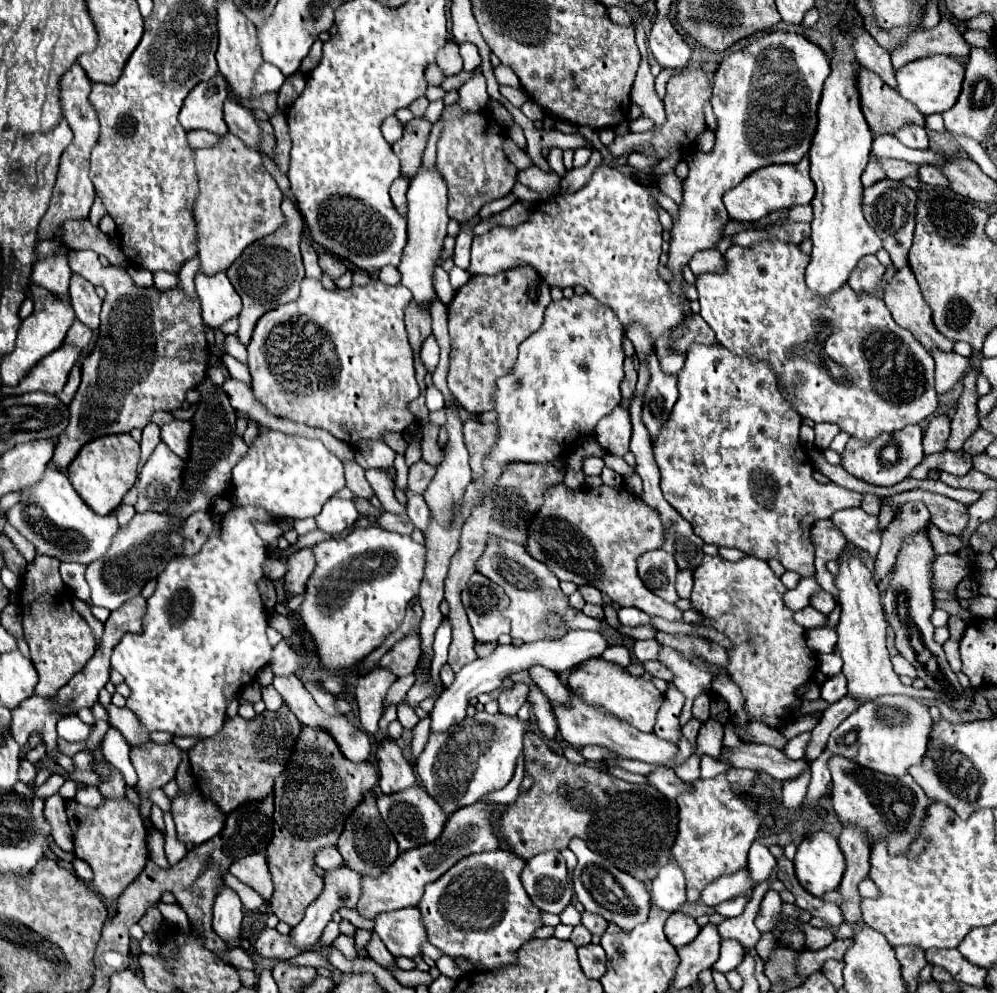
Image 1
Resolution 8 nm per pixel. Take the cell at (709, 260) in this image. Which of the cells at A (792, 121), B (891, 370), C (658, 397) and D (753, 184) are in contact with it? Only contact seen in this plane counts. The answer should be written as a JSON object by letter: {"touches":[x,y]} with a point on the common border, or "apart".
{"A":{"touches":[699,251]},"B":{"touches":[715,271]},"C":"apart","D":"apart"}

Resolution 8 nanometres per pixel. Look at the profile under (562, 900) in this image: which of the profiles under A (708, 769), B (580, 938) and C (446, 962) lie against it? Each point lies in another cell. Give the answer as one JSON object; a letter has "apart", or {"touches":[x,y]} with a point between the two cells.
{"A":"apart","B":"apart","C":"apart"}

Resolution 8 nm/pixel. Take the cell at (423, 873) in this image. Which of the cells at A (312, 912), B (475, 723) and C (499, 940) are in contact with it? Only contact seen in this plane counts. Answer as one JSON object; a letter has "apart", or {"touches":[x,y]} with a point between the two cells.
{"A":{"touches":[361,891]},"B":{"touches":[465,805]},"C":{"touches":[451,867]}}

